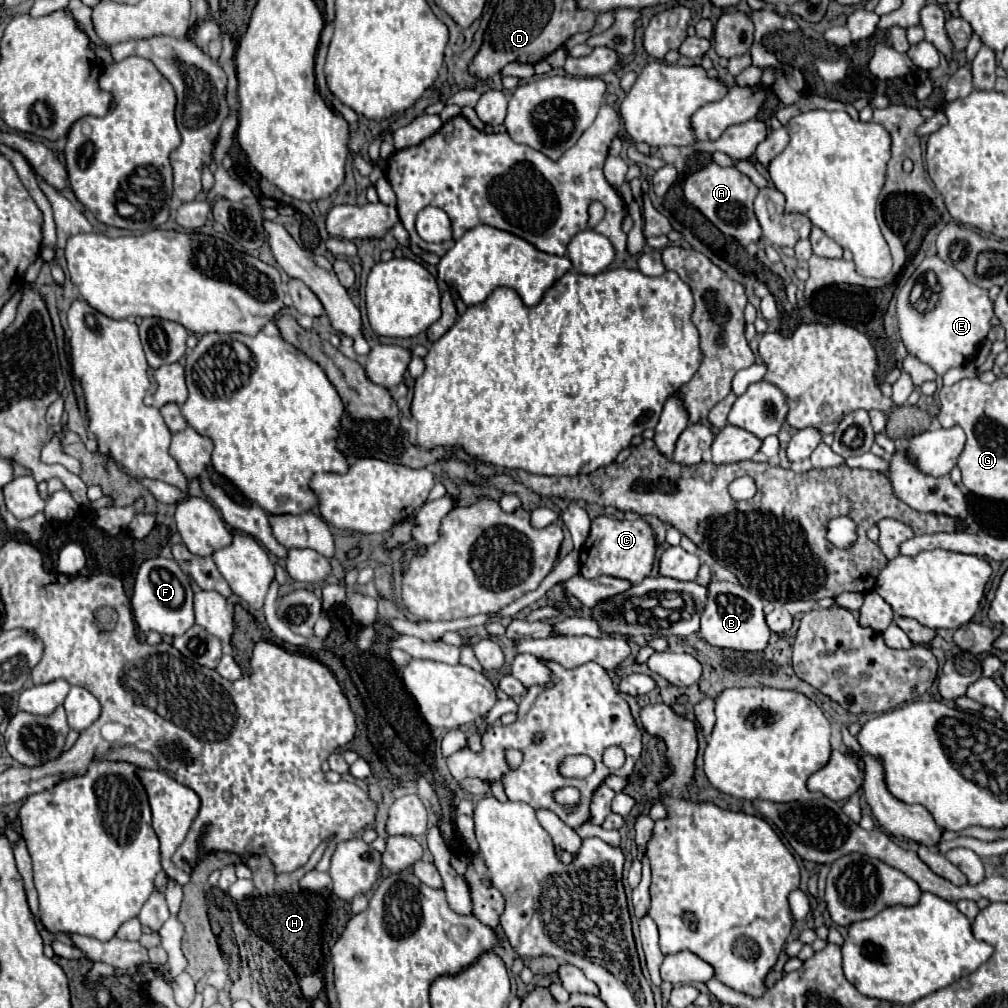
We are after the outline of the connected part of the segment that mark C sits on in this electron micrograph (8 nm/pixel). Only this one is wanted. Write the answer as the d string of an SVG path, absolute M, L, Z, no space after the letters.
M597 516L591 522L589 538L581 548L579 574L585 578L597 578L607 574L629 580L631 584L639 584L639 580L643 580L651 572L655 562L655 552L657 552L655 532L645 518L639 516L635 520L615 520L609 516Z

